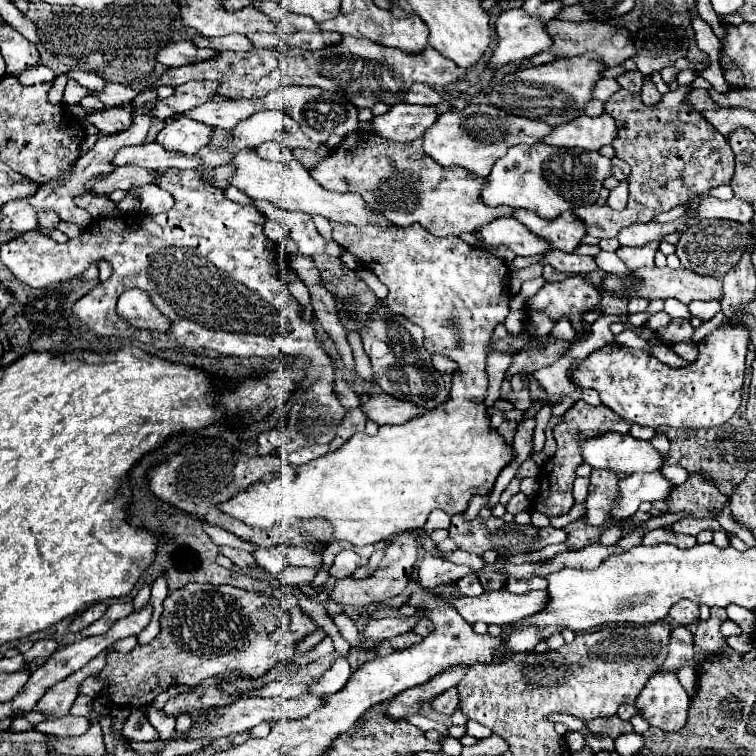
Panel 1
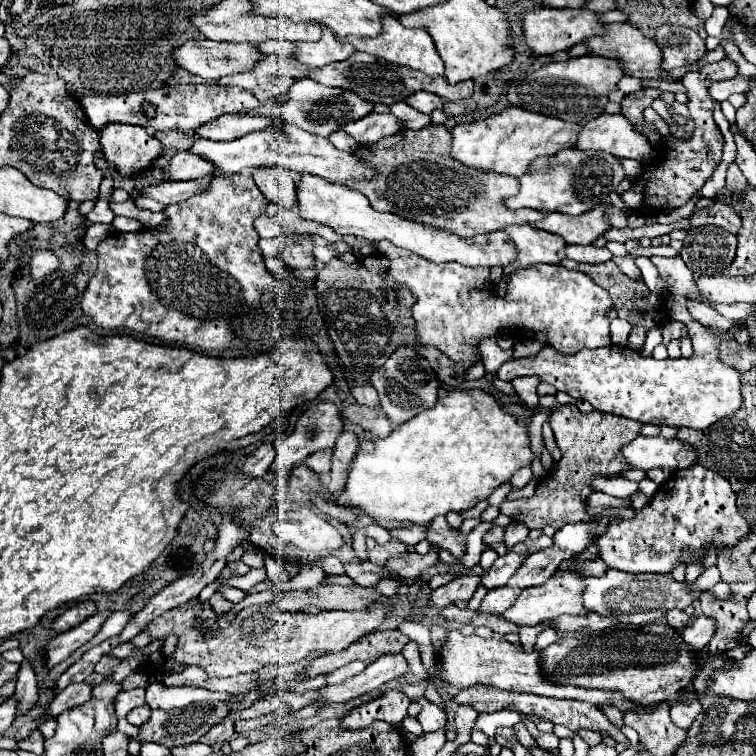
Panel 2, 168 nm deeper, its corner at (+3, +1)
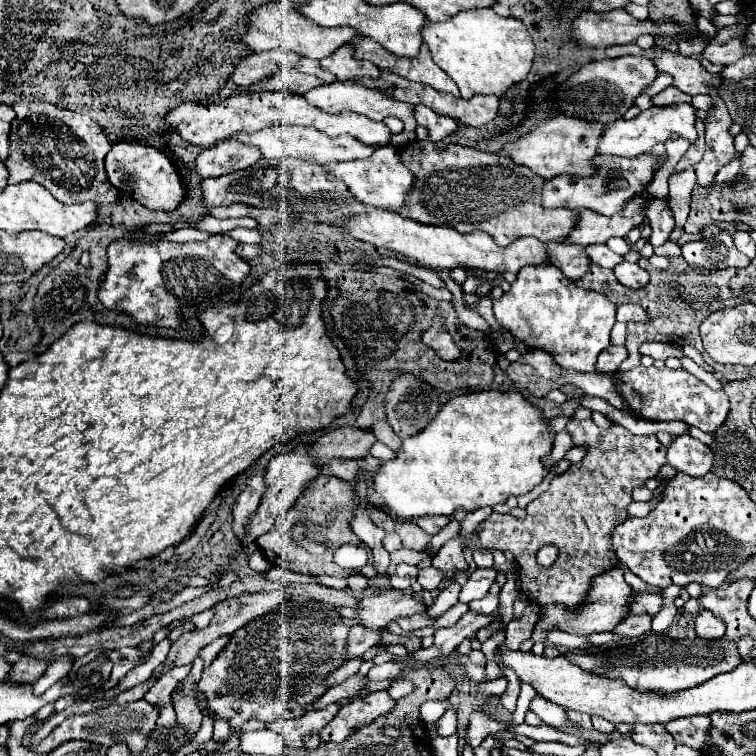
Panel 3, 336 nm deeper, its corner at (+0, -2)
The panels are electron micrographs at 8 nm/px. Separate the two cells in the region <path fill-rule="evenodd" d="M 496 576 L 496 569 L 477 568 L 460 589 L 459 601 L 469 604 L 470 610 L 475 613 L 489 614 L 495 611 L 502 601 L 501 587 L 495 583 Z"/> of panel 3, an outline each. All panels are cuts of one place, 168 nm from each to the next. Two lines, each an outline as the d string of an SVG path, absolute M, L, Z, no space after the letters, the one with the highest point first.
M477 568L460 589L459 601L469 604L471 601L482 599L492 584L495 584L496 576L496 569Z
M498 583L492 584L486 596L469 603L470 610L479 614L492 613L499 608L499 602L502 601L500 591L501 587L499 587Z

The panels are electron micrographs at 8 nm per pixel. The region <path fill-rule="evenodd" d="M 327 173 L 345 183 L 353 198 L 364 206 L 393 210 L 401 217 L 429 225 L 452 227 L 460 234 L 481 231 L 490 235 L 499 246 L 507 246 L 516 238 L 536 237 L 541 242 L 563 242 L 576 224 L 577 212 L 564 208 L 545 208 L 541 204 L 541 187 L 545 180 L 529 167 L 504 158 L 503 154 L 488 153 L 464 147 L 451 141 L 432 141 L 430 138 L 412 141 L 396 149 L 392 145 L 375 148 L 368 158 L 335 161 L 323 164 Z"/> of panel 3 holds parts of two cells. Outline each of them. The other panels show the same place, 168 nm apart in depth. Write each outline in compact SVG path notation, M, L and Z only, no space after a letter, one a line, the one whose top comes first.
M430 138L407 143L399 147L398 154L400 162L413 174L412 187L405 195L404 206L394 210L401 217L429 225L452 227L460 234L481 231L490 235L499 246L507 246L514 239L525 236L536 237L541 242L563 242L573 224L576 224L575 210L542 206L541 187L545 180L529 170L529 167L504 158L503 154L488 153L446 140L435 142Z
M392 145L375 148L368 158L349 161L333 160L330 164L322 166L333 179L337 179L337 182L345 183L345 187L352 193L353 198L364 206L394 211L404 206L405 195L412 187L413 174L400 162L398 149Z

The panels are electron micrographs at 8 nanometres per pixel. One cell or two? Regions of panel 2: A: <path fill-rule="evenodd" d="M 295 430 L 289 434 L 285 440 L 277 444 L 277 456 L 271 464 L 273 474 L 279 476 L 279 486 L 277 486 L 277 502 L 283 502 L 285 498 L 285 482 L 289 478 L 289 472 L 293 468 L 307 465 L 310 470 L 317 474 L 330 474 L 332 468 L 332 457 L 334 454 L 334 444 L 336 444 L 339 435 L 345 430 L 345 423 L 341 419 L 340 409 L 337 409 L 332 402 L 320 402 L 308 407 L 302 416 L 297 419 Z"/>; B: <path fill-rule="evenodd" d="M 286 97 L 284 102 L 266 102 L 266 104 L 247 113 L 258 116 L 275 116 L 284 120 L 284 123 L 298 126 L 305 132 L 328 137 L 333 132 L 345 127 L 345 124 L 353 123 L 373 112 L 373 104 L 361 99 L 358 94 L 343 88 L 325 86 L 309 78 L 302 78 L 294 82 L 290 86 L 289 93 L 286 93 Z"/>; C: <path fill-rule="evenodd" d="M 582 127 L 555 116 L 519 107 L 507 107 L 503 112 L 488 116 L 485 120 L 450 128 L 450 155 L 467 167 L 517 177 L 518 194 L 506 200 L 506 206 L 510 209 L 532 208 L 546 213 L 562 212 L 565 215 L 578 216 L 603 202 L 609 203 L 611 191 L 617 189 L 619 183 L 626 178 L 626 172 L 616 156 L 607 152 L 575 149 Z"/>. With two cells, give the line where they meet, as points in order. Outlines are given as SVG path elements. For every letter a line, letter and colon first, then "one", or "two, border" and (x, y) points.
A: two, border (333, 449), (322, 449), (311, 453), (304, 460), (304, 464)
B: one
C: two, border (574, 147), (562, 148), (553, 155), (536, 158), (531, 165), (531, 169), (517, 178)

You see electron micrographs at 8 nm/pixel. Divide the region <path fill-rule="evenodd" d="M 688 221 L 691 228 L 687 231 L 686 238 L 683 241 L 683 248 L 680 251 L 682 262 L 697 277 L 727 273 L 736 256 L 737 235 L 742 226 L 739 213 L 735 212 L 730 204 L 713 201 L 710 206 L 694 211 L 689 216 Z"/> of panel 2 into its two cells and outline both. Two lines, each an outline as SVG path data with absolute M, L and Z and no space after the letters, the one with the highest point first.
M713 201L713 204L702 210L694 211L689 216L688 221L690 222L690 227L712 225L734 235L738 235L742 226L741 217L739 217L738 212L735 212L732 205L717 201Z
M712 225L691 227L680 251L682 262L697 277L727 273L736 256L737 235Z

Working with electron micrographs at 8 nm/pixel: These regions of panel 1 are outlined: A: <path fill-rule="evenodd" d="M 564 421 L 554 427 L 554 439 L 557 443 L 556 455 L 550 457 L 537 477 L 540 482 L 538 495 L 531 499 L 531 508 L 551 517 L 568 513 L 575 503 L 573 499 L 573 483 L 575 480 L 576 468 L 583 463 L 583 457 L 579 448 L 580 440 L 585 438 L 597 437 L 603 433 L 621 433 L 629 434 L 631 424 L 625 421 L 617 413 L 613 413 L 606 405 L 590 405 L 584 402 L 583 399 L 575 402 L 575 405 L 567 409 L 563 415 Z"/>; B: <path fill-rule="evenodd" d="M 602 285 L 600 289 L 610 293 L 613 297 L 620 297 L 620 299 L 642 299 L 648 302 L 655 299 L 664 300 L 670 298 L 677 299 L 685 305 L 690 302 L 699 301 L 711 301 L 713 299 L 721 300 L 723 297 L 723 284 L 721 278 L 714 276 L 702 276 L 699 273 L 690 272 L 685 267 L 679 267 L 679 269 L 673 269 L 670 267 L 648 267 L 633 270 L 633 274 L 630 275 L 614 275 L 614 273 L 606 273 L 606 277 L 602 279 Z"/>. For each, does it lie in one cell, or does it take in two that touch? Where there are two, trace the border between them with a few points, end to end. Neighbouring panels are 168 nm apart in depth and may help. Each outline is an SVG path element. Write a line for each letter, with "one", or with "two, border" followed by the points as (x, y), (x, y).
A: one
B: one

